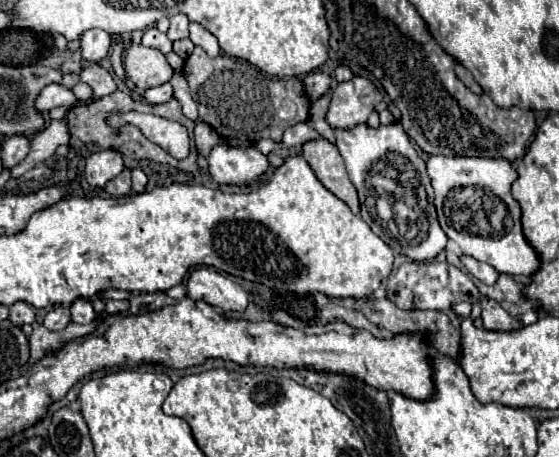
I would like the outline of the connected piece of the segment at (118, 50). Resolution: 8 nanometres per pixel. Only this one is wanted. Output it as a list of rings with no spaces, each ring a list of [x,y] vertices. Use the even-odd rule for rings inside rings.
[[[118,37],[116,45],[112,47],[112,53],[110,53],[110,61],[112,61],[112,69],[116,73],[116,77],[124,79],[126,73],[124,73],[124,67],[122,67],[122,55],[124,55],[124,43],[122,43],[122,37]]]

